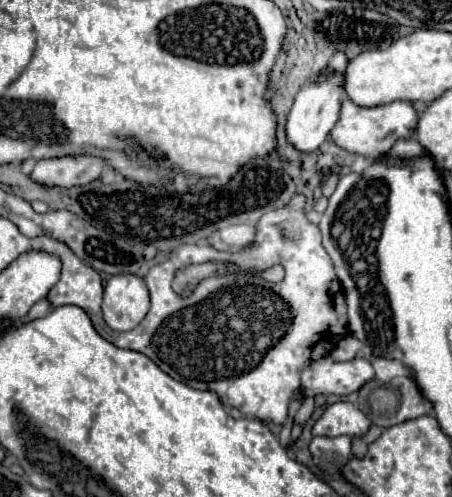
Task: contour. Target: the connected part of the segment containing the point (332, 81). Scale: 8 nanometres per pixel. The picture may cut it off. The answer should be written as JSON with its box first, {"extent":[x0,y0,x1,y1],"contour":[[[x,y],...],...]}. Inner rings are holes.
{"extent":[286,51,348,153],"contour":[[[338,51],[332,57],[332,61],[328,63],[328,67],[338,73],[334,73],[332,77],[318,77],[316,81],[310,81],[296,95],[292,111],[288,113],[288,119],[286,119],[286,139],[288,139],[288,143],[292,143],[292,147],[296,147],[296,151],[312,153],[328,139],[328,133],[336,125],[338,113],[340,113],[340,99],[344,95],[342,73],[344,73],[346,65],[348,65],[348,57],[342,51]]]}

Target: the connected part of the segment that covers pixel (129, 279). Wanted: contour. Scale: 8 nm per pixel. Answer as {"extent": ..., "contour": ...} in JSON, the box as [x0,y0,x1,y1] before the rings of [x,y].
{"extent":[104,275,150,331],"contour":[[[114,275],[104,287],[104,321],[114,331],[134,329],[150,309],[148,287],[138,275]]]}

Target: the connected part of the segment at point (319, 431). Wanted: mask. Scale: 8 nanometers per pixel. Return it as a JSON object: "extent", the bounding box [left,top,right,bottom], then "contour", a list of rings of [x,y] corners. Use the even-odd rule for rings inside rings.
{"extent":[312,403,372,437],"contour":[[[332,403],[324,409],[324,415],[316,421],[312,433],[324,437],[362,437],[368,433],[372,421],[350,403]]]}

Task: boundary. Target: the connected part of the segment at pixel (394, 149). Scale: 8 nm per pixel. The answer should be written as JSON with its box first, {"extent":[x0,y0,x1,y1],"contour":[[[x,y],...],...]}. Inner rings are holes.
{"extent":[388,139,424,159],"contour":[[[400,139],[400,143],[394,143],[390,147],[388,155],[398,159],[416,159],[416,155],[424,155],[424,149],[416,139]]]}

